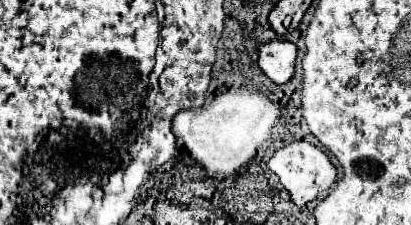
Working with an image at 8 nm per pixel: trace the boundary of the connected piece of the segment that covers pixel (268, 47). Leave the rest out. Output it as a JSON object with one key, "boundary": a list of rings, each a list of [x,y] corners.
{"boundary":[[[272,40],[260,44],[260,68],[274,84],[286,84],[294,76],[294,60],[296,60],[296,46],[288,40]]]}

